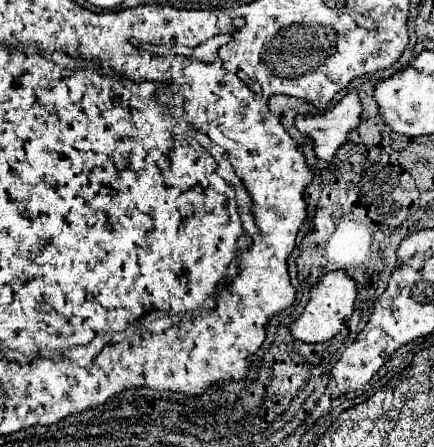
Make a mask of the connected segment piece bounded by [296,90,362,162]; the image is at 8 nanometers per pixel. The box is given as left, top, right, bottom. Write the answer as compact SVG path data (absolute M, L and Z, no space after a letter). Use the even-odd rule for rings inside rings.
M350 90L332 110L316 116L298 116L296 128L314 140L318 158L330 162L338 148L348 142L348 134L358 128L362 102L356 90Z

